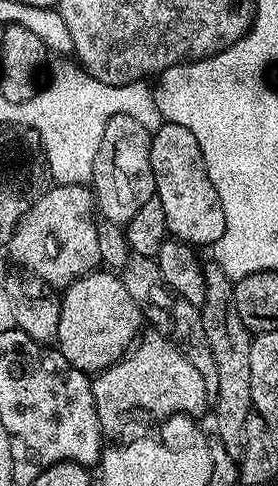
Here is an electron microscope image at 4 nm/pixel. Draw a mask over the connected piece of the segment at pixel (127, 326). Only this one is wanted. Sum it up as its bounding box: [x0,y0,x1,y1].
[56,268,144,376]

